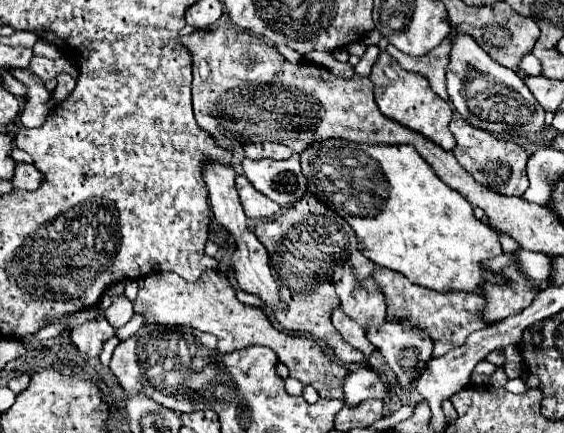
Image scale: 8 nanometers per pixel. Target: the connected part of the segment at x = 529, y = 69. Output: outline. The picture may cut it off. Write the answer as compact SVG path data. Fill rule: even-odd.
M525 55L521 61L519 61L519 69L527 75L539 75L539 61L533 57L533 55Z

